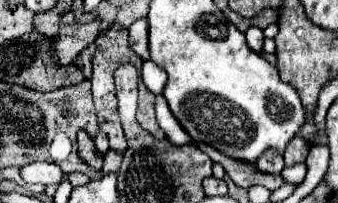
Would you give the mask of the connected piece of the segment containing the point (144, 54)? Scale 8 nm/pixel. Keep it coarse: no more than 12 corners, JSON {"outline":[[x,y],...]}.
{"outline":[[148,18],[136,20],[130,28],[134,52],[148,60]]}

